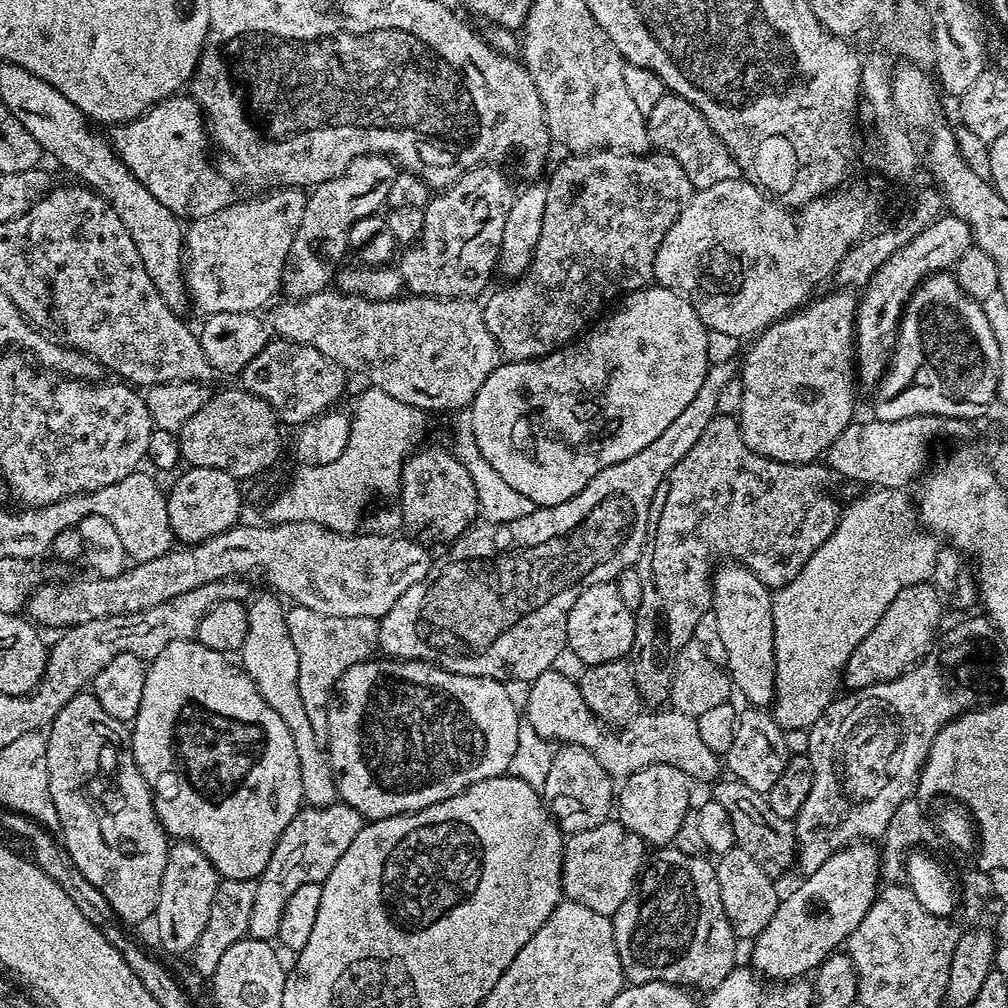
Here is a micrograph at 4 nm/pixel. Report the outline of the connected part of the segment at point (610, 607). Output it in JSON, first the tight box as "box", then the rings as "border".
{"box":[566,583,635,665],"border":[[[615,583],[595,584],[590,590],[582,590],[578,602],[570,606],[570,618],[566,618],[566,648],[581,660],[581,665],[625,659],[632,651],[635,637],[635,615],[630,606],[622,602],[622,594],[618,594]]]}

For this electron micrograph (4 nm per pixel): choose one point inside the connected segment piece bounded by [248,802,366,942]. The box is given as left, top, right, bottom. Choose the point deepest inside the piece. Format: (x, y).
(309, 848)

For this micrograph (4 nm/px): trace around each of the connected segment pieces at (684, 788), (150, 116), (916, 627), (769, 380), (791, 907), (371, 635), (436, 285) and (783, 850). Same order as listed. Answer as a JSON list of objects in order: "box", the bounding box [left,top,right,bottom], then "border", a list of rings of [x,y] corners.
[{"box":[618,764,693,846],"border":[[[655,764],[646,766],[646,770],[638,770],[623,781],[624,789],[618,792],[618,819],[634,834],[644,840],[645,845],[668,846],[678,834],[678,826],[682,826],[682,818],[690,810],[688,804],[692,800],[693,781],[678,766]]]},{"box":[110,95,234,221],"border":[[[191,95],[169,96],[137,120],[129,120],[113,132],[116,133],[111,133],[110,140],[122,162],[176,216],[189,221],[201,220],[234,203],[231,182],[208,161],[210,132],[203,110]]]},{"box":[842,582,940,689],"border":[[[932,582],[911,584],[901,590],[890,606],[886,606],[886,614],[882,614],[874,630],[870,630],[870,634],[858,642],[854,654],[846,662],[842,673],[843,687],[844,684],[848,687],[845,689],[865,688],[867,684],[898,678],[927,654],[940,628],[940,600],[936,597],[936,591],[937,585]]]},{"box":[738,290,858,464],"border":[[[832,290],[829,296],[824,296],[821,300],[815,300],[805,303],[802,310],[797,310],[783,319],[777,320],[775,324],[771,324],[759,333],[751,341],[751,344],[753,343],[752,349],[748,353],[746,353],[747,351],[743,353],[743,356],[745,355],[744,364],[742,356],[742,367],[738,372],[738,379],[742,382],[742,410],[738,414],[742,442],[746,442],[746,446],[750,446],[750,450],[754,450],[766,458],[786,462],[787,464],[811,464],[819,461],[827,453],[828,447],[834,442],[834,438],[838,438],[842,434],[842,430],[846,430],[846,426],[853,423],[855,416],[852,415],[856,412],[858,381],[854,367],[854,341],[856,339],[857,297],[848,290]]]},{"box":[750,842,882,982],"border":[[[857,842],[838,849],[818,870],[807,873],[789,896],[781,899],[774,918],[770,918],[766,930],[751,945],[750,964],[761,977],[772,982],[807,977],[858,930],[858,922],[866,918],[866,910],[870,910],[882,884],[876,846],[872,842]]]},{"box":[286,605,380,742],"border":[[[302,605],[289,607],[286,615],[294,650],[300,655],[298,694],[302,694],[302,703],[314,726],[314,734],[324,742],[328,738],[328,706],[336,691],[336,683],[347,668],[373,659],[380,642],[380,622],[374,617],[327,617]]]},{"box":[338,162,517,300],"border":[[[485,162],[479,168],[472,168],[439,194],[433,195],[423,209],[424,230],[418,242],[403,249],[400,260],[400,276],[388,266],[355,266],[339,273],[338,288],[345,294],[366,296],[369,300],[391,300],[401,291],[400,280],[413,296],[441,296],[443,300],[462,300],[479,297],[479,292],[492,280],[492,272],[497,271],[496,263],[500,257],[502,236],[506,231],[506,218],[510,215],[512,203],[516,201],[517,189],[512,188],[508,176],[491,162]]]},{"box":[711,778,796,878],"border":[[[720,778],[711,785],[711,799],[718,802],[730,814],[730,822],[734,825],[736,847],[746,850],[762,870],[773,878],[779,878],[788,867],[796,864],[796,826],[793,821],[782,818],[770,810],[770,802],[763,792],[750,790],[746,782],[735,778]]]}]

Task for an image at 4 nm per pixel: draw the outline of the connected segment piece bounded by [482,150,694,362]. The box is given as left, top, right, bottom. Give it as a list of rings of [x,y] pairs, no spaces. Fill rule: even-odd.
[[[593,150],[583,154],[572,154],[567,158],[569,160],[562,161],[553,170],[552,180],[549,179],[547,181],[546,214],[544,215],[542,234],[538,240],[532,265],[523,276],[519,277],[515,282],[509,283],[512,284],[509,288],[498,289],[488,301],[483,301],[482,304],[486,326],[490,330],[490,334],[494,334],[503,359],[508,362],[514,360],[536,360],[539,356],[548,356],[552,352],[557,352],[559,348],[573,343],[609,307],[607,304],[612,299],[615,301],[617,298],[627,296],[630,292],[649,287],[654,280],[652,271],[654,270],[654,258],[658,254],[658,246],[662,246],[662,238],[666,238],[670,226],[674,226],[674,222],[682,214],[684,207],[691,202],[694,195],[694,189],[690,178],[686,176],[686,170],[672,156]]]

